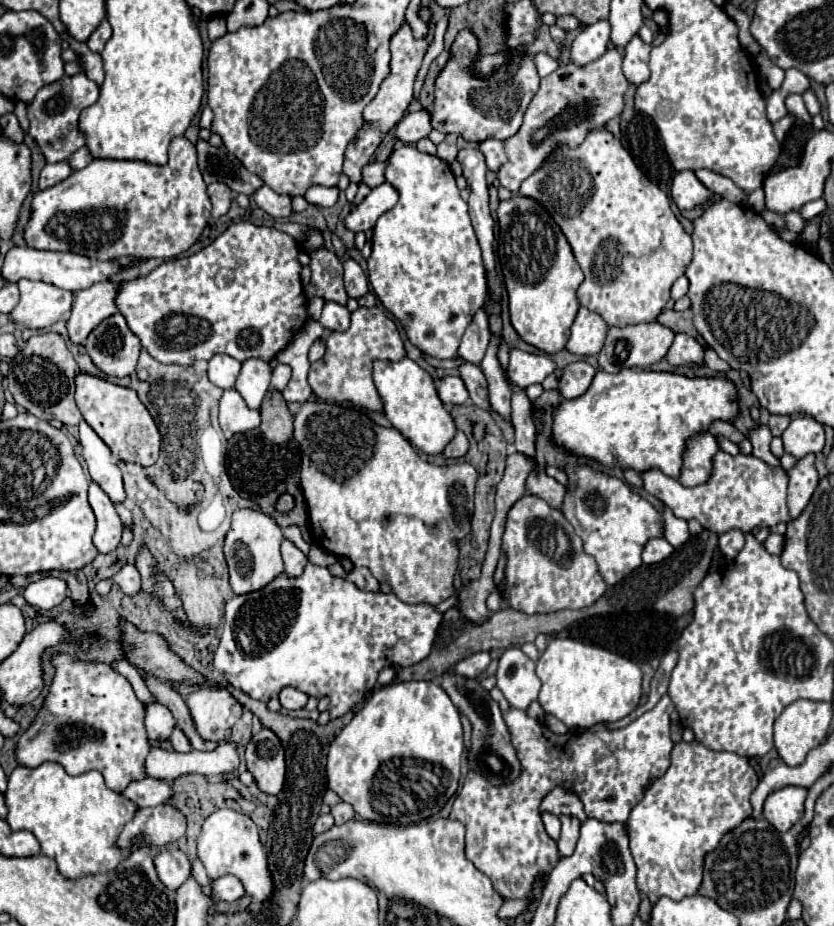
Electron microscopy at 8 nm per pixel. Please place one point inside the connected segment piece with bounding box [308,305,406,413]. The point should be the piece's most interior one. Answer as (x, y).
(344, 375)

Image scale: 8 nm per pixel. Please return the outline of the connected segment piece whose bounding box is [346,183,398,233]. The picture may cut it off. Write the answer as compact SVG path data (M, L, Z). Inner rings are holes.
M382 183L370 191L370 195L350 211L346 217L346 227L354 233L368 231L376 225L380 215L390 211L398 203L398 191L390 183Z

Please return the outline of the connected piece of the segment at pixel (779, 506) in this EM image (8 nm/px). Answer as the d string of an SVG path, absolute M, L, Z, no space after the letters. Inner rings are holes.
M718 451L714 457L714 473L708 483L698 487L684 487L676 479L666 477L660 469L652 467L640 473L644 489L658 497L680 519L698 519L702 527L722 535L728 529L742 529L744 533L754 527L776 527L780 521L790 521L786 507L788 475L782 469L772 469L754 455L730 455Z

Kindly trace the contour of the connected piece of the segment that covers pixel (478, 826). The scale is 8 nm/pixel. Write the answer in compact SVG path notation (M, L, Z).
M664 695L658 705L636 721L622 729L608 729L606 723L596 723L586 731L568 731L564 735L556 735L544 723L526 715L520 709L508 709L504 713L504 721L512 735L512 745L518 753L522 763L522 771L516 781L506 783L504 787L494 787L482 775L470 771L464 779L464 787L458 793L450 817L462 821L466 827L466 857L472 861L484 875L490 877L494 889L504 899L524 899L532 897L534 885L546 885L548 875L552 871L552 859L556 859L556 841L546 833L542 823L540 799L548 795L552 787L564 787L564 791L572 791L584 805L586 815L592 819L604 819L606 823L626 823L632 807L644 797L646 787L656 779L662 777L670 767L670 753L674 741L670 739L670 713L674 705L668 695Z

